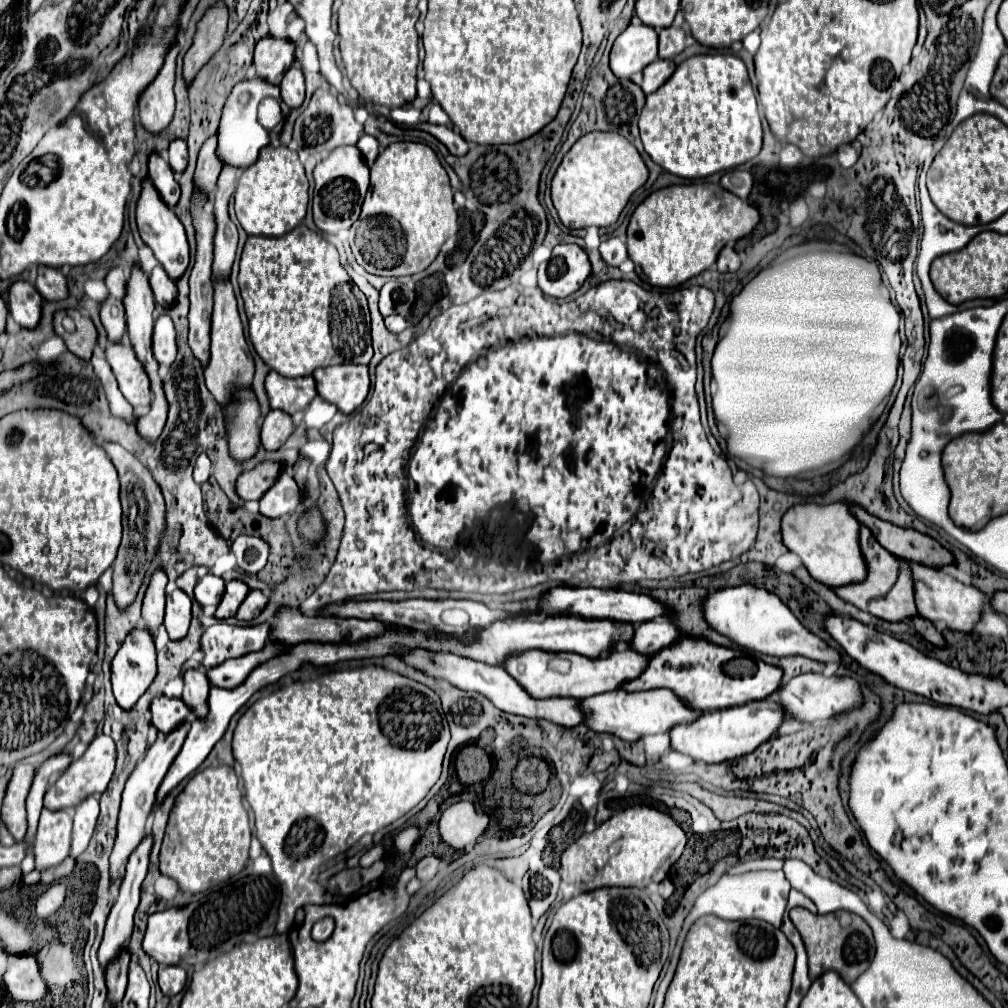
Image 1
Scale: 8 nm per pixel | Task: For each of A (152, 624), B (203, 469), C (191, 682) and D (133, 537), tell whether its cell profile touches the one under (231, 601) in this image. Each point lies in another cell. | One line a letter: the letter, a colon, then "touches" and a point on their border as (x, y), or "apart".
A: apart
B: apart
C: apart
D: apart

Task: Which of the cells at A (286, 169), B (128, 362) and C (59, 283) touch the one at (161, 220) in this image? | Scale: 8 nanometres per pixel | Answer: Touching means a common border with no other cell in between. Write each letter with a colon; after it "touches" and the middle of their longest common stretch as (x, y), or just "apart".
A: apart
B: apart
C: apart

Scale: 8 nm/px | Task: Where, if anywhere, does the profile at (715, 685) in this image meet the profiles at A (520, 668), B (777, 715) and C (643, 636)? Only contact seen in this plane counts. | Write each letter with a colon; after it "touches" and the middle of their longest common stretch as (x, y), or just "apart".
A: touches (640, 673)
B: touches (734, 706)
C: touches (668, 645)

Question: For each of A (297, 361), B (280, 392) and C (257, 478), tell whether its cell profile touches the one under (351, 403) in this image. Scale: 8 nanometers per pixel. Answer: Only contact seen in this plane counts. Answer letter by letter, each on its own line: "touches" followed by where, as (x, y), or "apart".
A: touches (339, 364)
B: touches (315, 384)
C: apart

